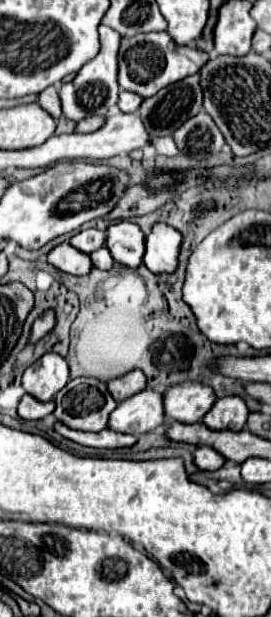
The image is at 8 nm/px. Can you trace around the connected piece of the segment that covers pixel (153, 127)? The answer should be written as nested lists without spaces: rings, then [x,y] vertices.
[[[200,73],[190,75],[178,83],[160,89],[140,105],[140,119],[148,135],[172,135],[184,121],[202,109]]]

